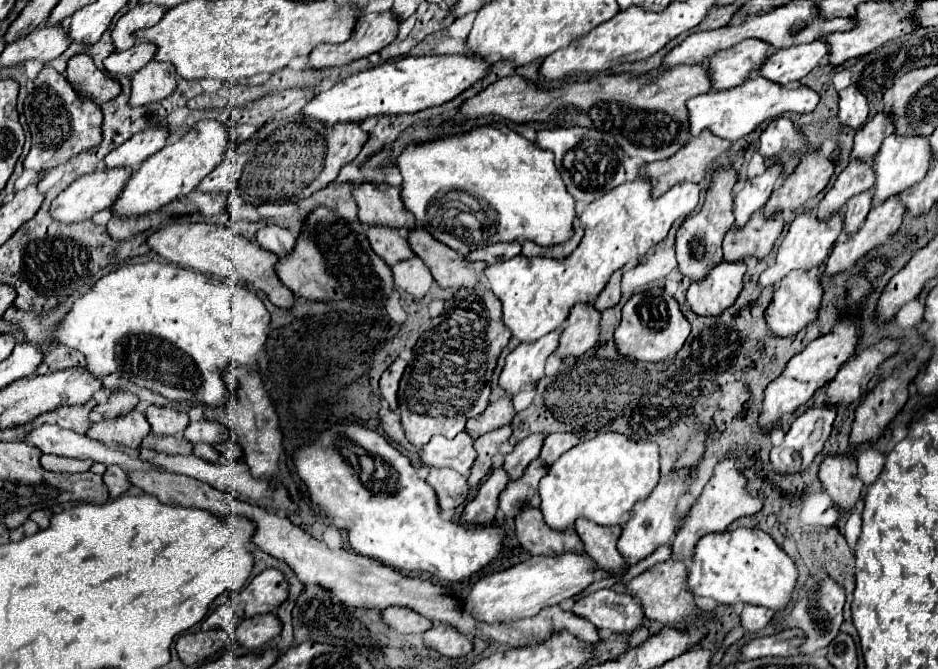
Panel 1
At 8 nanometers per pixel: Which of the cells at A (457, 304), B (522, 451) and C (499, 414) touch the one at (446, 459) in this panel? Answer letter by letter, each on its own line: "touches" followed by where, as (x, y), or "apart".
A: touches (442, 435)
B: apart
C: touches (469, 435)

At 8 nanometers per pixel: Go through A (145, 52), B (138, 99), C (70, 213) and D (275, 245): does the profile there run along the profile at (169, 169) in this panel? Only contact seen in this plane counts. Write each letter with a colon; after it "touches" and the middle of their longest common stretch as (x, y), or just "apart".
A: apart
B: apart
C: touches (122, 189)
D: apart

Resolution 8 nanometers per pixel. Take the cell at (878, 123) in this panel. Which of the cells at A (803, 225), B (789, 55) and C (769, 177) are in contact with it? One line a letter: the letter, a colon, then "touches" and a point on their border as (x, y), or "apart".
A: apart
B: apart
C: apart

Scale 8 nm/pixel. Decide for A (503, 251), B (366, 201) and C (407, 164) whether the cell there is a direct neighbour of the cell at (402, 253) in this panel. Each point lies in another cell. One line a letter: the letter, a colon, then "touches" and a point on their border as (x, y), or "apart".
A: apart
B: touches (389, 227)
C: apart

